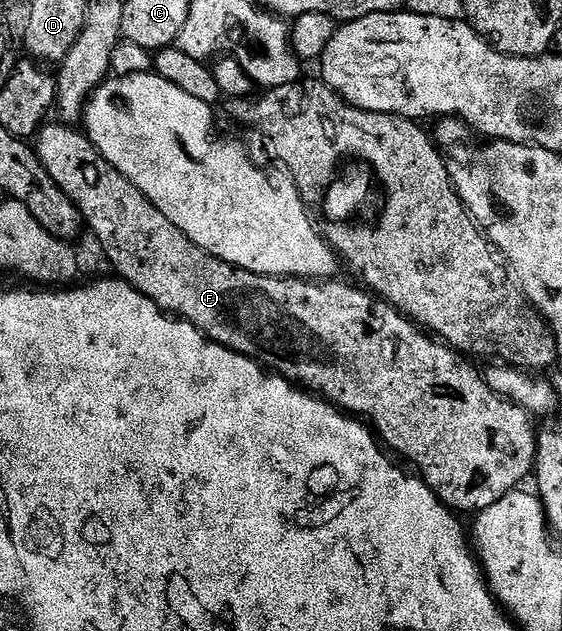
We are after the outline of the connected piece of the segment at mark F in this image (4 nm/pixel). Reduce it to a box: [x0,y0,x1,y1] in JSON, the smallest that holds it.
[36,125,538,513]

